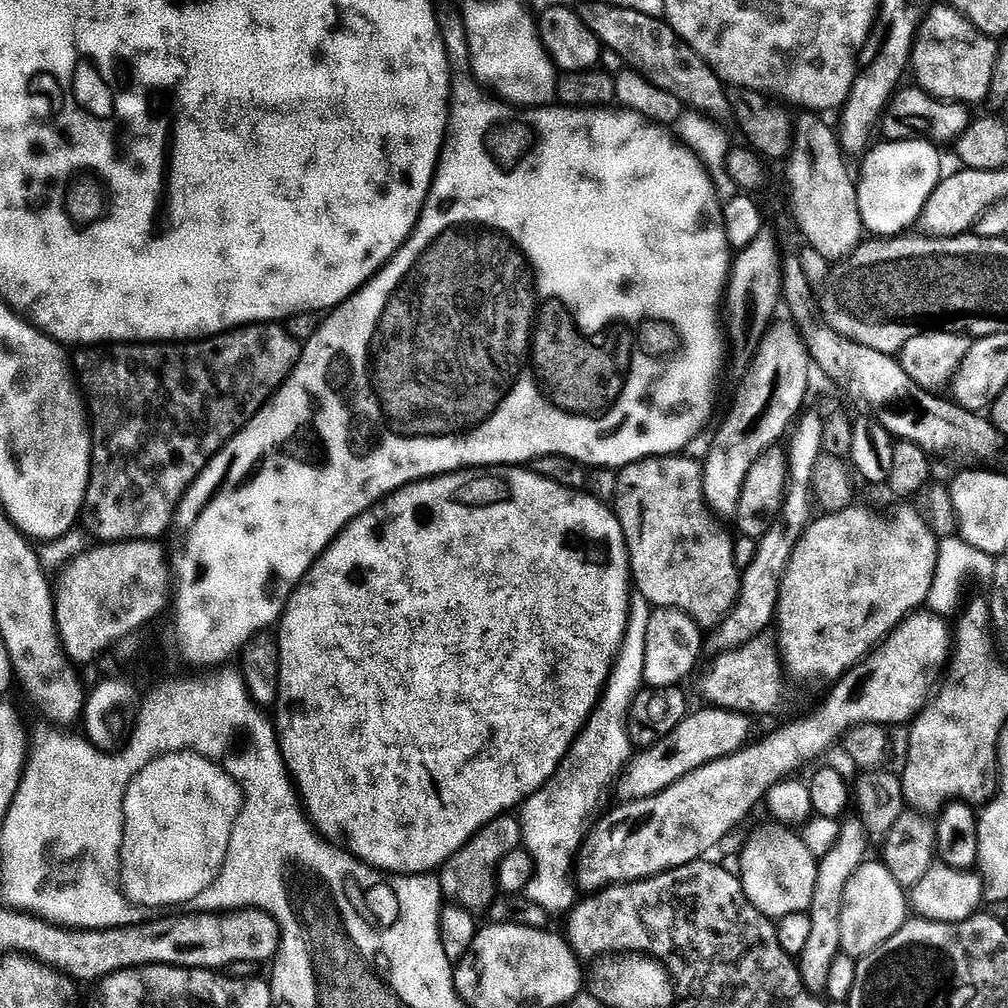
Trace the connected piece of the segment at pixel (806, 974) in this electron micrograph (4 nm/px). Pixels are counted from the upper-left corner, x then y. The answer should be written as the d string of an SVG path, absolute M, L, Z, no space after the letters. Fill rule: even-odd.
M829 847L824 856L819 857L816 869L818 870L818 882L814 882L814 902L808 909L810 918L810 939L806 942L806 950L798 958L800 977L806 986L806 990L818 997L826 993L826 981L830 975L830 966L834 958L842 955L842 898L846 894L846 882L850 877L846 876L848 868L842 868L842 860L836 860L836 851Z

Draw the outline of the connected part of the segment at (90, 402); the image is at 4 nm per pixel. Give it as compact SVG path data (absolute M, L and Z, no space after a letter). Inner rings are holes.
M269 322L267 324L246 324L242 328L233 328L231 332L224 332L221 336L210 336L203 340L197 340L195 342L157 342L155 344L110 344L107 346L84 346L79 349L80 352L77 356L74 356L74 372L78 377L78 387L86 401L86 407L90 417L90 427L92 430L92 473L88 479L88 499L86 501L87 515L92 515L92 532L97 536L97 541L107 542L109 544L122 543L130 540L154 540L159 541L160 535L167 530L168 527L173 527L174 521L178 516L178 509L184 502L184 495L188 493L192 483L201 476L206 470L206 466L212 459L233 440L237 434L239 434L245 426L251 422L258 414L258 410L262 410L264 405L271 400L272 395L278 391L281 386L286 382L286 378L292 372L292 367L300 361L300 350L302 347L301 341L295 340L290 333L284 329L285 325L280 322Z

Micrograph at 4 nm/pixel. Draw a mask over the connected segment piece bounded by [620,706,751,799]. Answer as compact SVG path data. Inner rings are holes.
M713 706L704 708L706 709L689 713L672 734L660 740L654 747L639 751L629 761L620 780L626 784L634 784L637 799L656 796L686 774L706 763L735 754L747 745L750 734L749 720L751 721L747 715Z

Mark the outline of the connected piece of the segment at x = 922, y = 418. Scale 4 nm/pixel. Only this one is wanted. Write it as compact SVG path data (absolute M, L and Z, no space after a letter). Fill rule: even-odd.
M892 408L881 409L878 414L880 424L885 426L893 439L914 442L929 456L966 452L976 458L990 458L999 452L1004 443L1004 438L992 422L980 414L968 414L963 417L965 420L956 422L932 410L906 410L903 413L894 411L896 410Z

